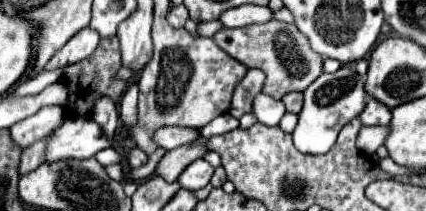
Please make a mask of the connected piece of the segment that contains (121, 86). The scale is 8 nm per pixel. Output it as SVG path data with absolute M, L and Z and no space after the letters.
M117 37L113 39L101 39L97 49L91 53L91 57L87 57L85 61L67 65L63 69L63 77L59 81L63 81L63 85L67 85L69 91L69 99L65 101L65 105L61 105L65 111L71 109L73 117L91 117L95 101L99 99L99 95L105 97L113 97L113 101L119 101L123 91L127 89L127 81L117 79L117 71L121 69L121 53L119 53L119 41Z

